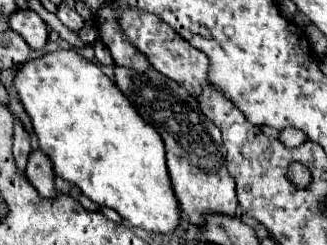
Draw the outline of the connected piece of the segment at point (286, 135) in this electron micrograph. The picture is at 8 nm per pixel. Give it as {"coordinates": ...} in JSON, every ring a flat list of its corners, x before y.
{"coordinates":[[285,129,285,131,281,131,279,141,283,141,287,147,299,147,307,141,307,135,297,131,297,129]]}

